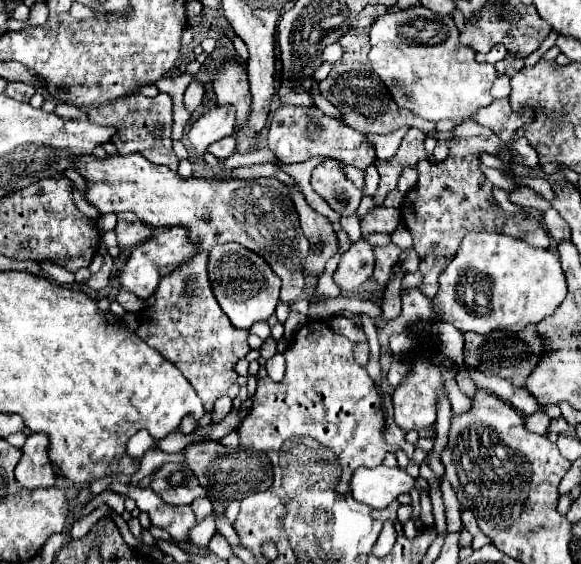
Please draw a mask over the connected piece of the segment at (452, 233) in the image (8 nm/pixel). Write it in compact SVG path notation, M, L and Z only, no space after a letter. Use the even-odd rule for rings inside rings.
M467 119L453 133L455 139L451 139L449 157L441 163L431 163L427 159L419 161L417 185L405 195L401 203L403 223L411 231L413 247L421 257L419 271L423 275L423 281L419 289L429 299L435 297L439 289L437 279L443 273L443 269L449 265L449 261L455 257L461 239L471 231L495 231L495 233L513 235L517 239L523 239L531 247L541 247L541 249L547 249L551 245L551 237L535 217L527 213L505 213L501 207L495 207L489 201L493 185L479 171L479 163L481 163L479 151L489 151L489 153L497 151L501 139L495 133L491 133L487 127L477 125L473 119Z

